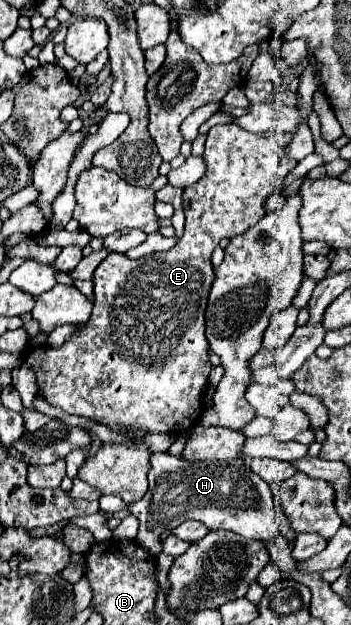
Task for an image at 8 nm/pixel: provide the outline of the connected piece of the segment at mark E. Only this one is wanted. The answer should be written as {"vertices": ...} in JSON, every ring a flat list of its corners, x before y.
{"vertices":[[215,125,209,133,207,133,207,143,205,143,205,153,203,153,203,159,205,159,205,165,207,165,207,171,205,175,193,183,191,187,185,189,183,193,183,211,185,211,185,231,181,235,181,239,177,241,177,245,165,253,151,253,151,255,145,255,141,259,129,259,125,257,123,253,109,253,101,265,95,269,93,273,93,281,95,281,95,301,93,301,93,313,91,313,91,321,87,323,87,327,83,329,81,335,69,339,65,345,53,349,53,347,37,347,27,359,25,363,35,371,37,375,37,389,39,389,39,395,51,403,53,407,61,409,63,413,69,413,69,415,83,415,83,417,91,417,99,423,103,423,105,427,109,429,121,429,121,427,133,427,133,429,143,429,147,433,167,433,167,435,177,435,177,433,183,433,187,429,191,429,201,413,203,413,203,395,205,395,205,387,209,383,209,373,211,373,211,363,209,363,209,345,207,345,207,339,205,339,205,307,207,307,207,297,209,297,209,291,211,291,211,285,215,281,215,271,213,271,213,265,211,265,211,253,213,249,219,245,219,241,223,237,237,237,241,233,245,233,249,227,253,227,263,215,265,215,265,209,263,209,263,201,267,195,275,193,285,175,295,167,295,161,289,161,285,157,285,145,291,141,291,133,275,133,275,131,267,131,267,133,249,133,249,131,243,131,239,125]]}

